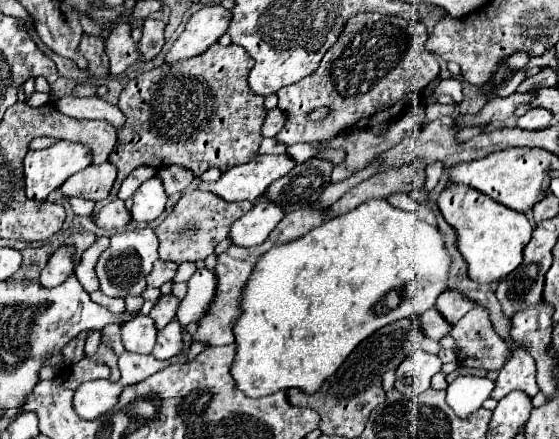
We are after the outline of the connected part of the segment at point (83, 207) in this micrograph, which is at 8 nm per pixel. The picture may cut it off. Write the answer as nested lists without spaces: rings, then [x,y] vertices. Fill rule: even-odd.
[[[68,199],[68,201],[70,201],[70,205],[72,205],[72,209],[74,209],[76,215],[92,215],[94,205],[96,205],[96,203],[84,201],[84,199]]]

